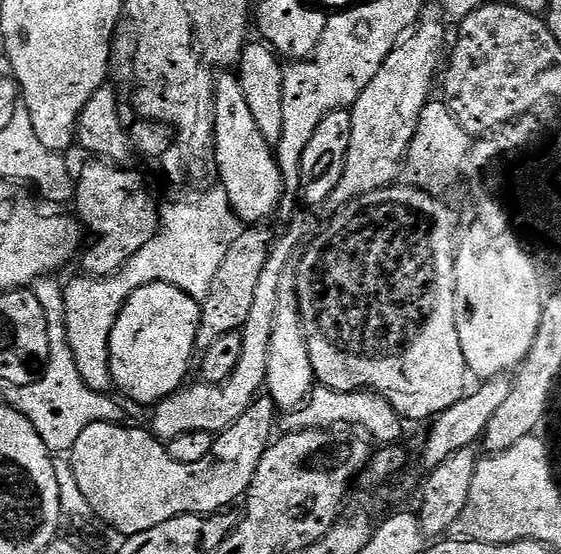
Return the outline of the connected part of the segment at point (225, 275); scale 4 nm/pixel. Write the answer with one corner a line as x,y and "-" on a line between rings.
248,227
240,231
237,242
233,242
213,282
210,294
201,302
199,329
195,339
196,349
205,350
213,346
217,338
225,338
225,334
240,331
247,325
249,309
253,306
253,294
257,290
257,282
261,282
261,270
265,270
265,262
271,256
273,236
270,236
263,228
266,227

